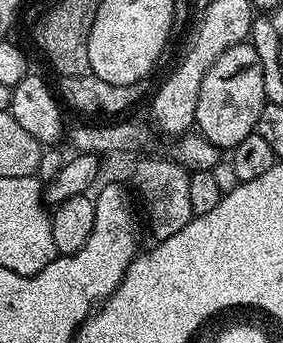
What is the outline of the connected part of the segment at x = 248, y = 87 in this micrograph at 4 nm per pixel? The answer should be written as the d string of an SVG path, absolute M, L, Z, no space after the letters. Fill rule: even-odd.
M233 45L214 63L208 67L208 75L204 75L204 83L200 83L200 99L196 99L196 111L194 112L194 125L197 132L205 137L220 151L232 151L249 133L258 128L260 111L267 105L264 95L264 71L260 67L260 55L249 45Z

